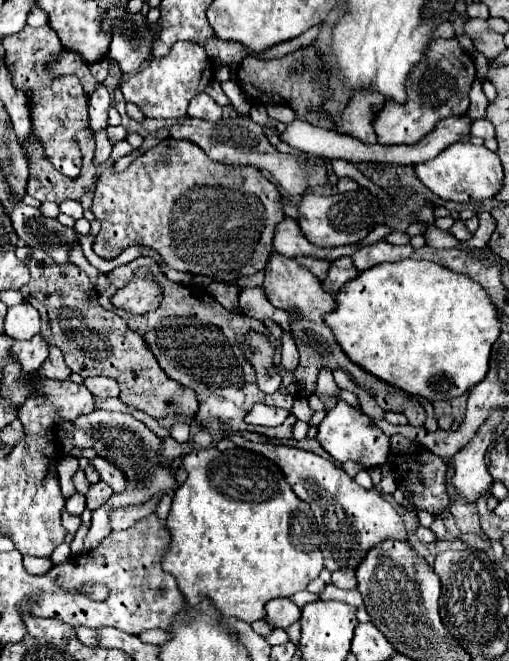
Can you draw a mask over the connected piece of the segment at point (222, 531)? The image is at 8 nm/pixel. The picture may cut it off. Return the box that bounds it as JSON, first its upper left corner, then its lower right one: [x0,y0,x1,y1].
[163,450,323,622]

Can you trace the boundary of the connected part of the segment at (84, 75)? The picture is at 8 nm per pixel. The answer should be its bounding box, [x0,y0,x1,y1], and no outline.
[49,50,97,94]

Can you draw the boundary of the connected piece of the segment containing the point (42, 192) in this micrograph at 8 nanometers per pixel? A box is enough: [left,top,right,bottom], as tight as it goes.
[27,130,97,204]

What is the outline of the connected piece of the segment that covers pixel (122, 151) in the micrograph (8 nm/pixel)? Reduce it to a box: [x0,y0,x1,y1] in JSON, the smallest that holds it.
[109,140,133,162]

